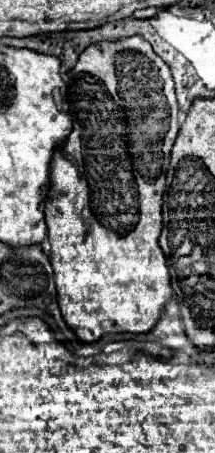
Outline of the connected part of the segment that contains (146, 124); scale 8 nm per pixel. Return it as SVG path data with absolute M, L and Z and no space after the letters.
M128 36L118 40L102 40L96 44L90 44L76 60L70 76L68 76L68 106L72 116L72 132L68 134L66 142L60 144L50 162L50 188L46 194L46 224L48 224L48 240L52 246L50 262L54 268L54 280L56 280L56 292L58 292L58 306L62 310L62 316L66 324L74 332L90 332L94 340L98 340L102 334L110 332L134 332L142 334L152 330L152 326L158 322L168 298L172 296L170 286L170 274L166 266L166 258L162 248L158 246L158 236L162 232L162 196L166 188L166 168L168 168L168 156L172 150L172 144L178 134L178 102L174 94L174 78L164 64L164 60L152 50L152 46L140 36Z

